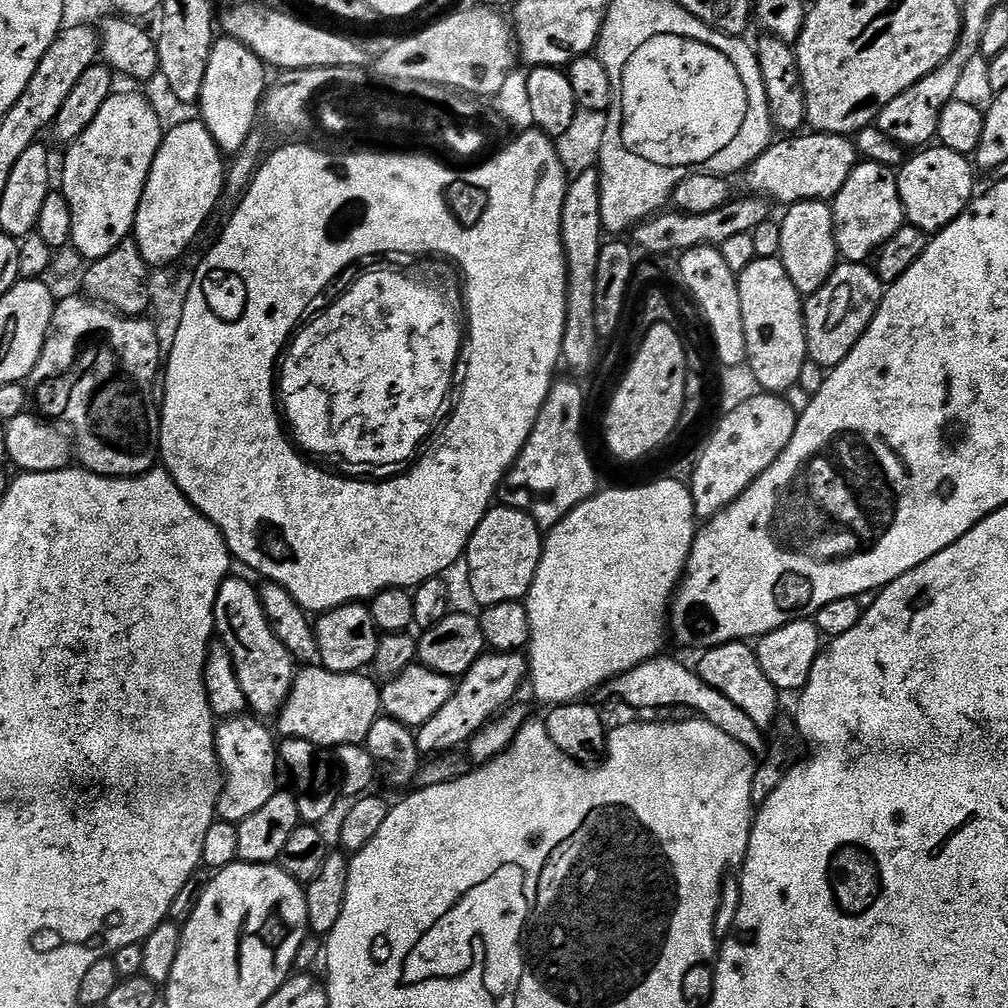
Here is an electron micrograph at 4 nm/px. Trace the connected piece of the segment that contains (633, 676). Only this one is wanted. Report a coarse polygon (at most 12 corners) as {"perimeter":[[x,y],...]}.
{"perimeter":[[667,654],[615,676],[603,695],[632,708],[693,708],[722,734],[765,751],[741,707]]}

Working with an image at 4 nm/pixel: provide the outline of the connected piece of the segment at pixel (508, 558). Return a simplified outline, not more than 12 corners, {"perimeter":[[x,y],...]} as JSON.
{"perimeter":[[489,507],[466,549],[480,606],[523,601],[544,553],[528,513]]}

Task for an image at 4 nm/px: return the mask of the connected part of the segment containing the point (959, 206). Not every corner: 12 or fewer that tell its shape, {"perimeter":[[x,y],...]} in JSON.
{"perimeter":[[928,146],[898,172],[907,223],[935,234],[972,203],[974,164]]}

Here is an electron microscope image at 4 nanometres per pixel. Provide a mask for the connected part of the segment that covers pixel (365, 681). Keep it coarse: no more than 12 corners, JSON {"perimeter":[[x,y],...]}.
{"perimeter":[[301,667],[279,735],[363,745],[382,712],[368,674]]}

